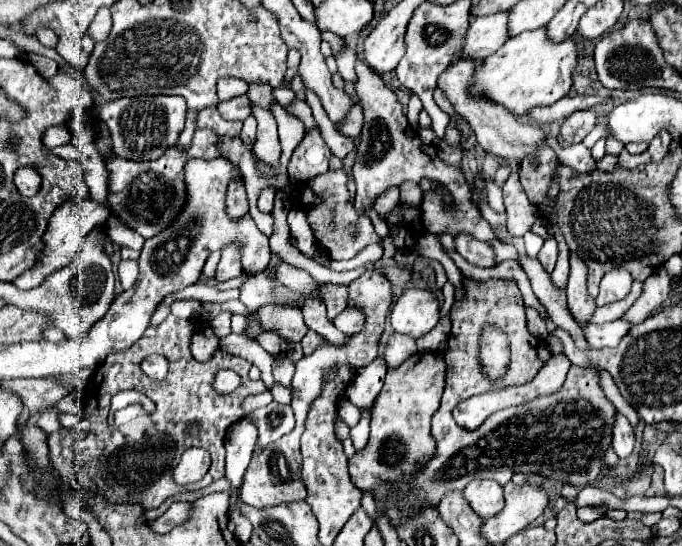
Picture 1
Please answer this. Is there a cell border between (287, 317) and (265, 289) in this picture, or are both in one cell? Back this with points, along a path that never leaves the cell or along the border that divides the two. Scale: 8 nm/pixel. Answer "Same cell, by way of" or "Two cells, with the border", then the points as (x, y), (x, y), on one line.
Two cells, with the border (255, 315), (258, 309), (261, 309), (262, 307), (269, 304), (278, 304), (284, 305), (285, 307), (296, 307), (297, 309), (302, 309)

